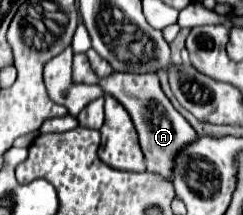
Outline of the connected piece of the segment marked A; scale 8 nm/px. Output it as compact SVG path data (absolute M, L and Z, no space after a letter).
M75 54L75 58L73 58L73 82L75 84L99 84L105 94L111 94L117 102L121 102L121 106L125 106L125 110L129 112L129 116L135 124L135 130L139 134L139 144L141 144L141 150L145 154L147 170L155 172L155 174L159 174L171 182L173 164L175 164L177 154L181 150L185 150L185 146L195 142L197 134L191 128L191 124L173 108L169 98L163 94L161 84L159 84L159 76L155 72L149 72L149 74L111 72L109 76L99 78L91 70L85 54Z

